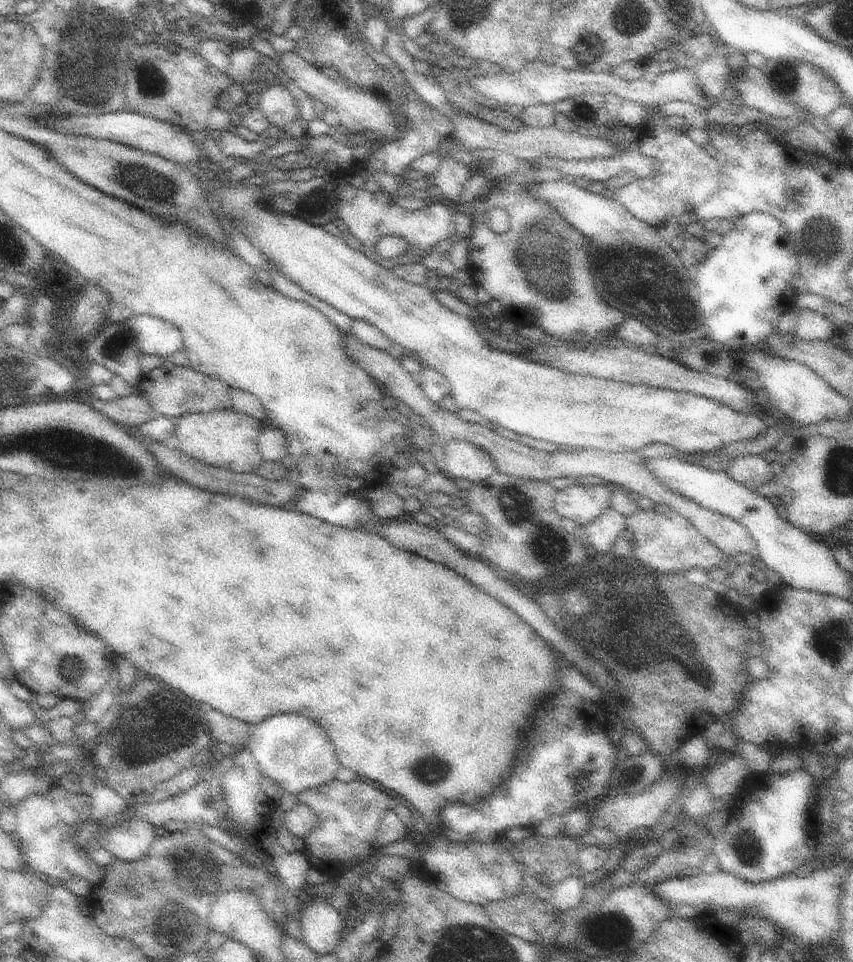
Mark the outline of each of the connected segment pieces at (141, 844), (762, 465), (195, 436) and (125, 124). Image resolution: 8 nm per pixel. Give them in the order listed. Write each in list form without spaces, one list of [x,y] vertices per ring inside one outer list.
[[[125,820],[117,824],[111,832],[103,834],[101,846],[111,852],[117,860],[123,862],[137,862],[141,860],[157,840],[153,832],[153,824],[145,820]]]
[[[747,454],[747,456],[735,458],[731,462],[731,466],[727,468],[727,474],[731,480],[743,484],[749,490],[759,490],[767,482],[773,480],[771,466],[757,454]]]
[[[233,408],[209,412],[209,414],[193,412],[193,414],[183,414],[175,422],[175,438],[177,438],[177,448],[191,460],[197,460],[205,466],[229,470],[235,474],[255,474],[263,462],[257,448],[263,426],[265,424],[259,424],[253,416],[241,414]]]
[[[109,112],[109,114],[57,114],[51,118],[49,128],[65,134],[65,136],[89,136],[95,140],[111,140],[111,142],[119,142],[123,146],[133,146],[151,154],[159,154],[165,160],[171,160],[175,164],[195,164],[199,160],[199,148],[189,142],[189,134],[183,134],[179,130],[175,130],[171,124],[151,118],[151,116],[143,116],[137,112]]]

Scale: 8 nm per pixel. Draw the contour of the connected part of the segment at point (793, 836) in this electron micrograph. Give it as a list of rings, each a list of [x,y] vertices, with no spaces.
[[[805,768],[791,772],[789,776],[777,774],[749,774],[743,782],[743,788],[729,800],[729,820],[723,826],[721,834],[713,838],[713,854],[719,860],[719,870],[737,874],[751,884],[763,884],[777,880],[781,876],[797,874],[801,864],[813,856],[815,838],[819,836],[819,816],[821,816],[821,798],[817,796],[817,784]]]

